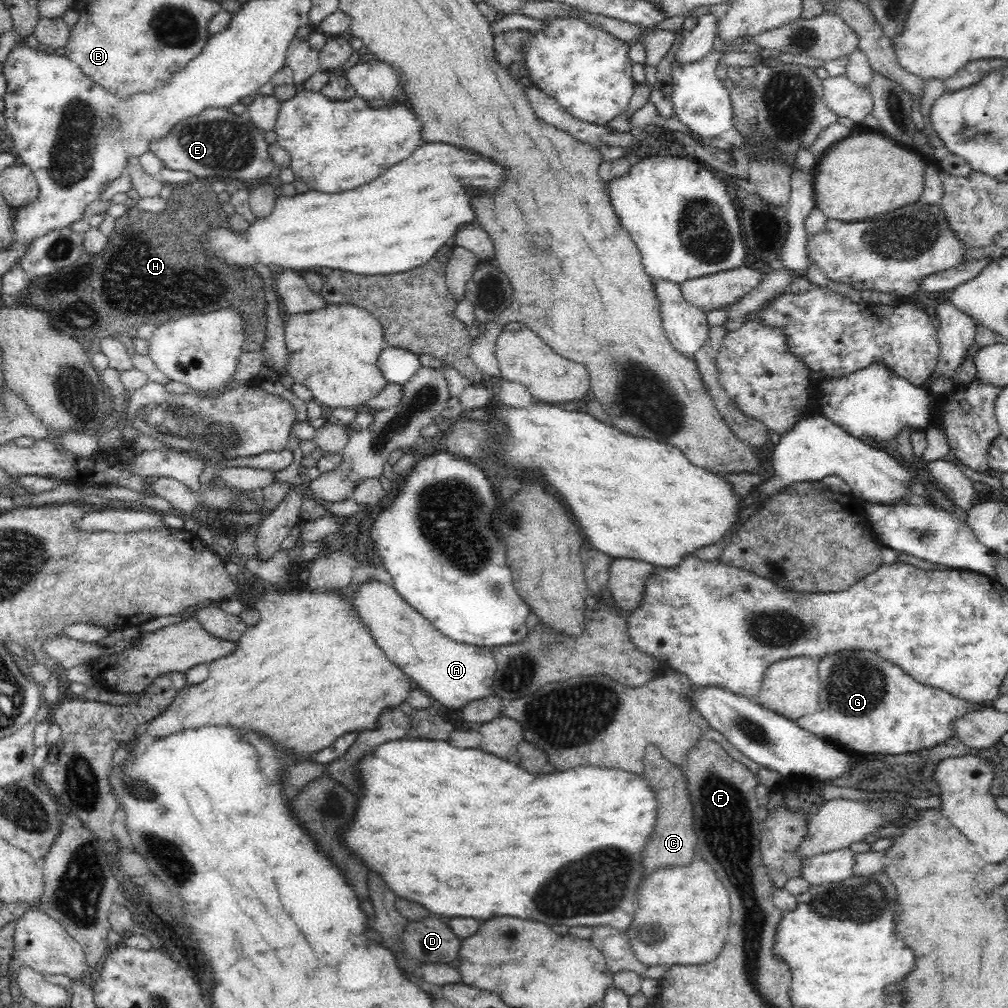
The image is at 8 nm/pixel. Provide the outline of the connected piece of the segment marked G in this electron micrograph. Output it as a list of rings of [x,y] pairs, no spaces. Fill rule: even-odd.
[[[842,649],[838,653],[830,653],[819,660],[818,670],[821,684],[818,710],[801,716],[795,723],[806,732],[832,741],[846,752],[852,751],[854,754],[901,755],[933,747],[952,738],[950,723],[954,718],[978,709],[973,702],[954,697],[944,689],[922,685],[892,661],[885,660],[878,653],[866,652],[865,649]]]

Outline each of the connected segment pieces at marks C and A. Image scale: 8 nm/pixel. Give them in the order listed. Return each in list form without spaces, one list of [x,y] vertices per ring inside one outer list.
[[[647,745],[643,752],[643,772],[640,774],[652,787],[657,799],[657,816],[653,838],[642,850],[644,878],[658,868],[668,865],[689,865],[696,851],[697,837],[693,830],[693,803],[686,789],[687,783],[682,768],[661,756],[656,745]]]
[[[362,582],[354,588],[352,597],[358,617],[370,626],[370,634],[390,664],[397,665],[434,701],[450,708],[462,708],[474,700],[493,695],[496,663],[490,648],[460,644],[438,633],[425,616],[404,601],[388,582]]]

